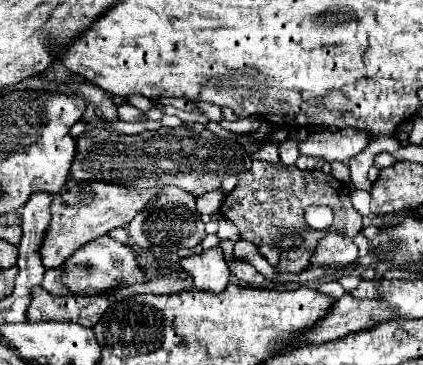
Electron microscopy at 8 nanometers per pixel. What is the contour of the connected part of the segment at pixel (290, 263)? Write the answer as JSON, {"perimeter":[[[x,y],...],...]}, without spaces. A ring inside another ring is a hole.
{"perimeter":[[[253,161],[253,167],[249,171],[243,171],[237,175],[237,187],[225,197],[223,201],[223,217],[229,219],[237,229],[241,239],[247,239],[255,245],[277,245],[279,239],[283,239],[283,235],[299,235],[303,239],[303,243],[299,247],[287,247],[281,251],[279,255],[279,263],[275,265],[275,271],[279,273],[301,273],[311,265],[311,255],[315,251],[320,239],[326,234],[335,231],[335,233],[343,233],[345,237],[355,237],[361,231],[361,221],[363,217],[353,209],[351,199],[349,199],[349,187],[343,185],[341,181],[337,181],[333,175],[325,175],[321,169],[313,169],[313,171],[301,171],[297,165],[273,165],[267,161]],[[309,205],[329,205],[335,219],[333,225],[327,230],[318,231],[312,229],[305,221],[305,209]]]}

